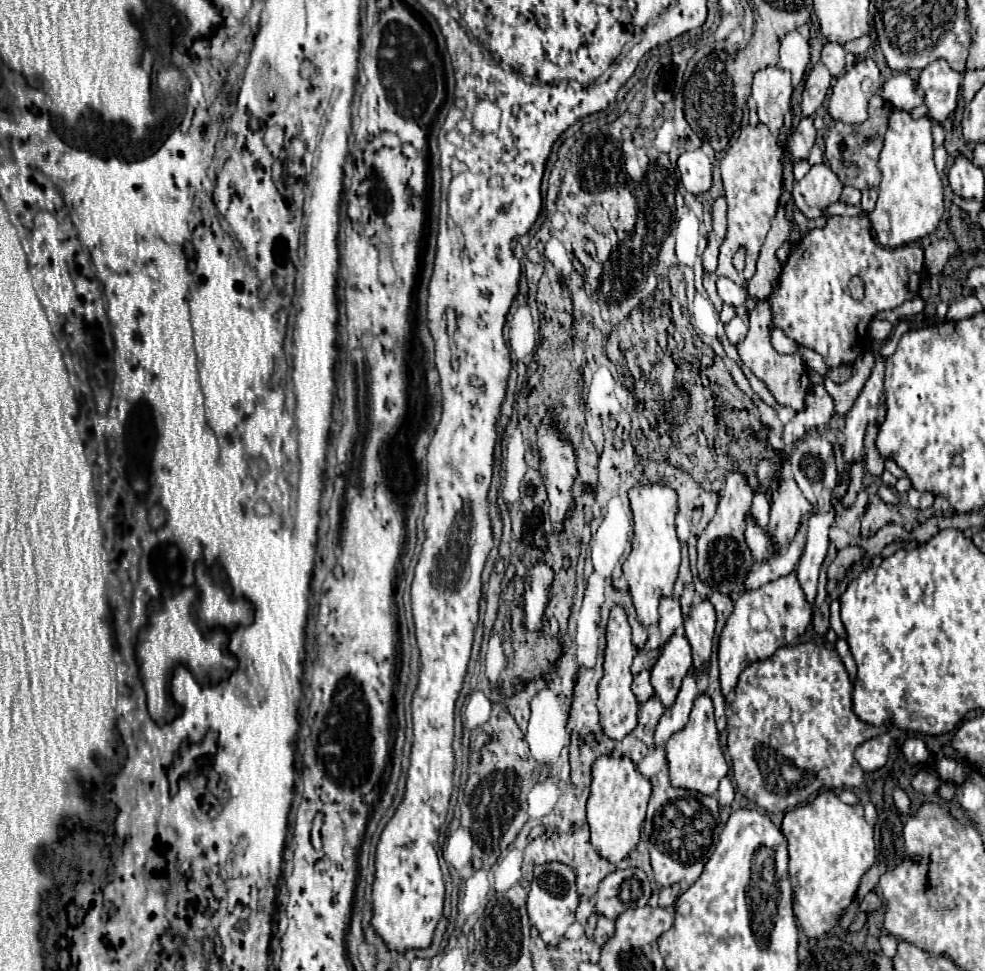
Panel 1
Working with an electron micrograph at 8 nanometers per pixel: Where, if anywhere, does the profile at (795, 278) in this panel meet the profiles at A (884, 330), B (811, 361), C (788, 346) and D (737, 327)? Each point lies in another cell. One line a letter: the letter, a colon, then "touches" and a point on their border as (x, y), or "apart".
A: touches (867, 328)
B: touches (816, 353)
C: touches (786, 335)
D: apart

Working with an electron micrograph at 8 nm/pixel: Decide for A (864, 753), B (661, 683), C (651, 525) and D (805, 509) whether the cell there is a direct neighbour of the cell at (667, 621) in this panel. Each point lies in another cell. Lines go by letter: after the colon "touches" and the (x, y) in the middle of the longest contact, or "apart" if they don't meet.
A: apart
B: touches (672, 635)
C: touches (658, 608)
D: apart

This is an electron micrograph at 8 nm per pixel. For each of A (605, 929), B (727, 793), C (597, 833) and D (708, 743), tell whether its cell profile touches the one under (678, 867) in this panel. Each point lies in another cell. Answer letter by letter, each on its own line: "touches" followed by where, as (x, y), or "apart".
A: apart
B: touches (718, 801)
C: touches (647, 806)
D: touches (684, 788)

